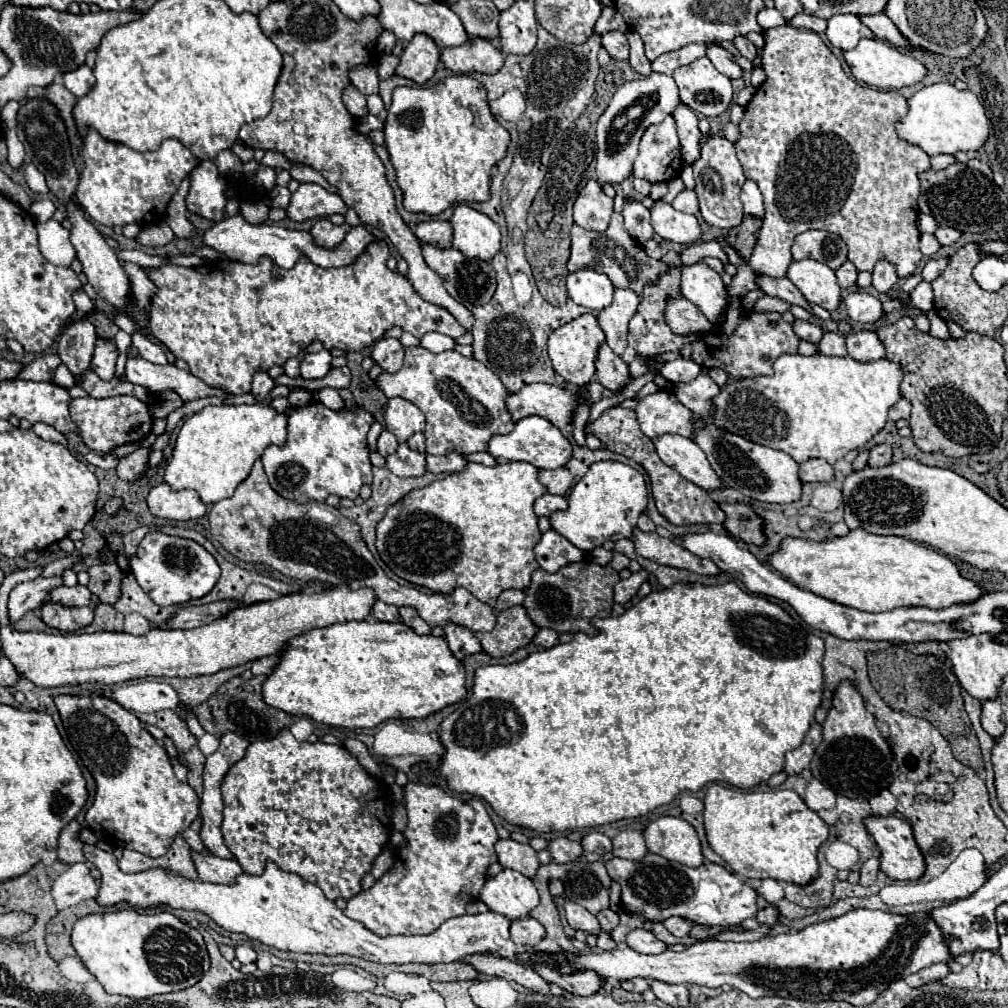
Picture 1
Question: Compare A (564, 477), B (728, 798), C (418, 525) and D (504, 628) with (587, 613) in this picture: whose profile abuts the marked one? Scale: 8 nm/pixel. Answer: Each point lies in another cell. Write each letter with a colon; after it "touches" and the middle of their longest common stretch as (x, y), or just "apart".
A: apart
B: apart
C: touches (530, 577)
D: touches (529, 617)

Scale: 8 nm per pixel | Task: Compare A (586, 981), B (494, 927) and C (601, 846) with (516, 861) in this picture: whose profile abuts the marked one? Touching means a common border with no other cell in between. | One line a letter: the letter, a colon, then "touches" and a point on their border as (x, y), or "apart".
A: apart
B: apart
C: apart

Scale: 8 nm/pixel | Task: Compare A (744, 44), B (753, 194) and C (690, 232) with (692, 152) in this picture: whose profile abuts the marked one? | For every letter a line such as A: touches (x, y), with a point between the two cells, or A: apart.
A: apart
B: apart
C: apart

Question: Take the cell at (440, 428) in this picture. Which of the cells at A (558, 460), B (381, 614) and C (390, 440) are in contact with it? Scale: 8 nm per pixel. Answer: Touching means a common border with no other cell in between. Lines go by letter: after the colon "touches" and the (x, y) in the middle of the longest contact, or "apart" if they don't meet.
A: touches (500, 434)
B: apart
C: apart

